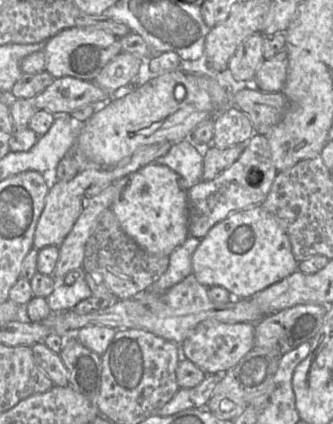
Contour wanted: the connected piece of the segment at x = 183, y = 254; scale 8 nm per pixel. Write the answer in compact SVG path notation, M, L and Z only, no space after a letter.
M188 236L186 241L169 255L169 266L166 272L146 290L163 293L180 283L192 272L192 257L201 239Z

